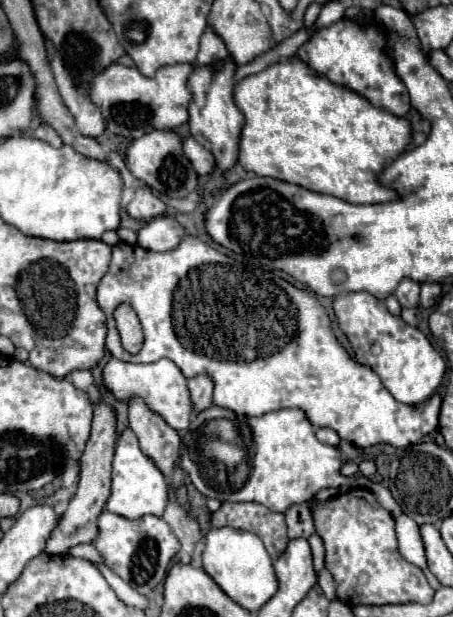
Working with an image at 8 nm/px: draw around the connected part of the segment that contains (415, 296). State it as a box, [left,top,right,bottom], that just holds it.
[395,279,419,307]

